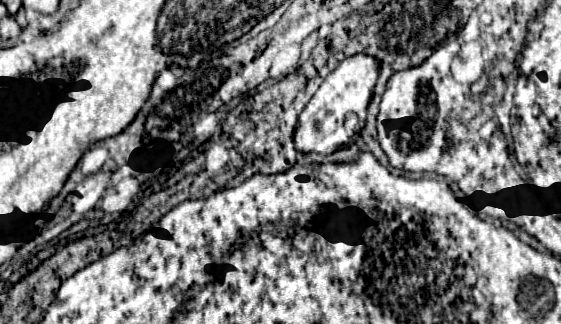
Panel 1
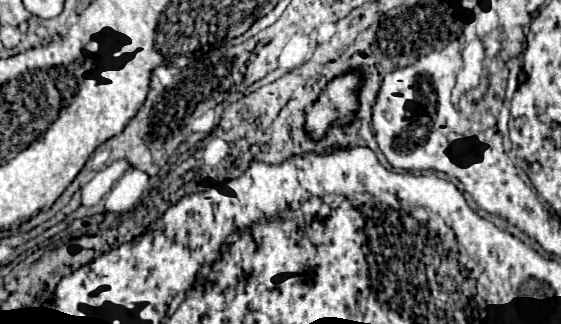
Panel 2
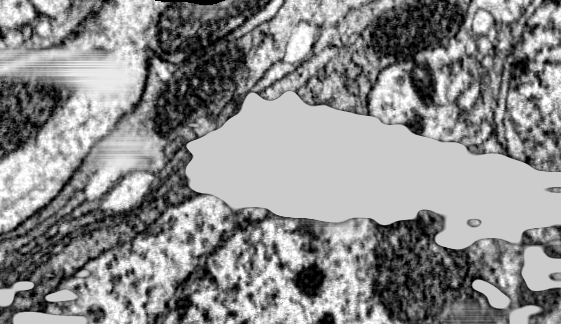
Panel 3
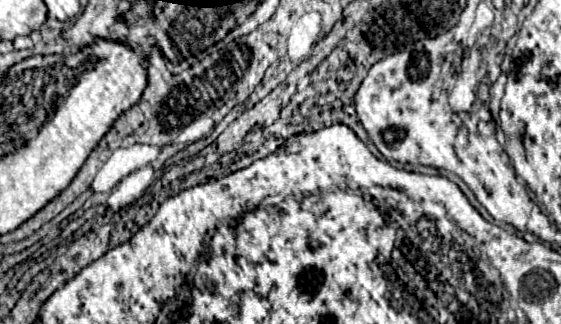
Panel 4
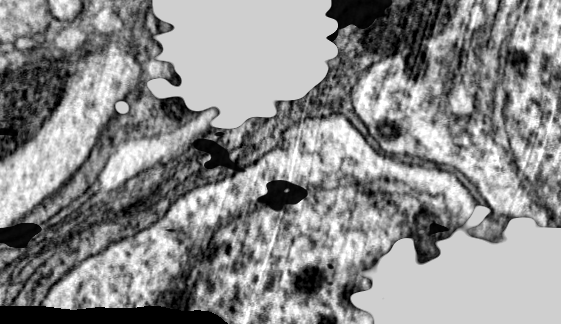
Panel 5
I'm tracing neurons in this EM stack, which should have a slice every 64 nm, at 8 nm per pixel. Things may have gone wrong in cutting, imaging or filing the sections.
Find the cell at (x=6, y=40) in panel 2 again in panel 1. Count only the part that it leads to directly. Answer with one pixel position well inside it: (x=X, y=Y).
(x=8, y=27)

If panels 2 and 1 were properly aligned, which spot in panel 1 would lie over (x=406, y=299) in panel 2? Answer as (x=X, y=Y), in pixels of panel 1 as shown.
(x=405, y=301)

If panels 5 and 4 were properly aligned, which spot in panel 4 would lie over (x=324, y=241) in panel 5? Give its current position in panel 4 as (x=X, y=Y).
(x=322, y=241)

